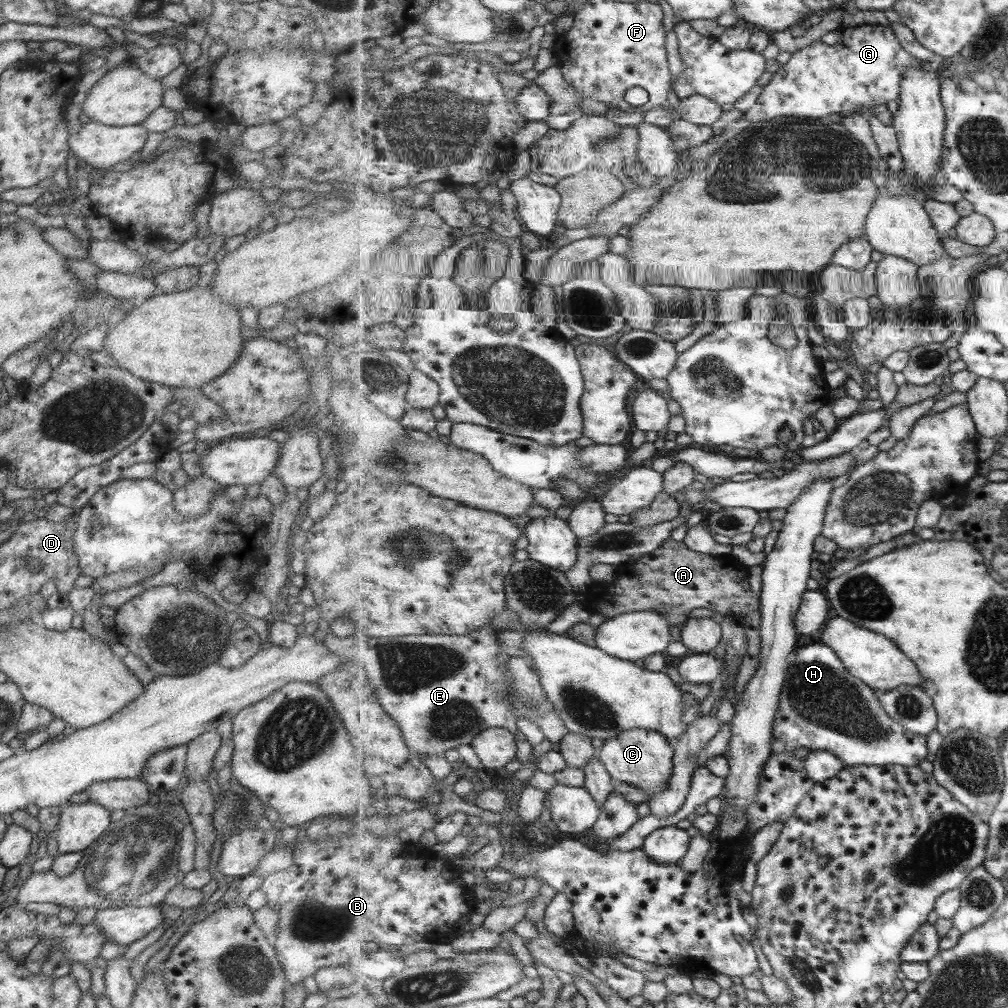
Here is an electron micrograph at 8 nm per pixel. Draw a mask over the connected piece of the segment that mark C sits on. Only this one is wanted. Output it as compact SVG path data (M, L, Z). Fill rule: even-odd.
M634 728L604 741L599 759L615 780L644 790L650 798L667 790L675 770L675 745L662 733L648 728Z

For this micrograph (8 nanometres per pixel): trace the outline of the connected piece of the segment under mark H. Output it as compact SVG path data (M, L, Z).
M821 642L801 647L789 666L773 721L773 755L806 748L831 752L847 767L919 766L929 754L927 736L909 732L893 720L878 696L847 670L831 647Z

